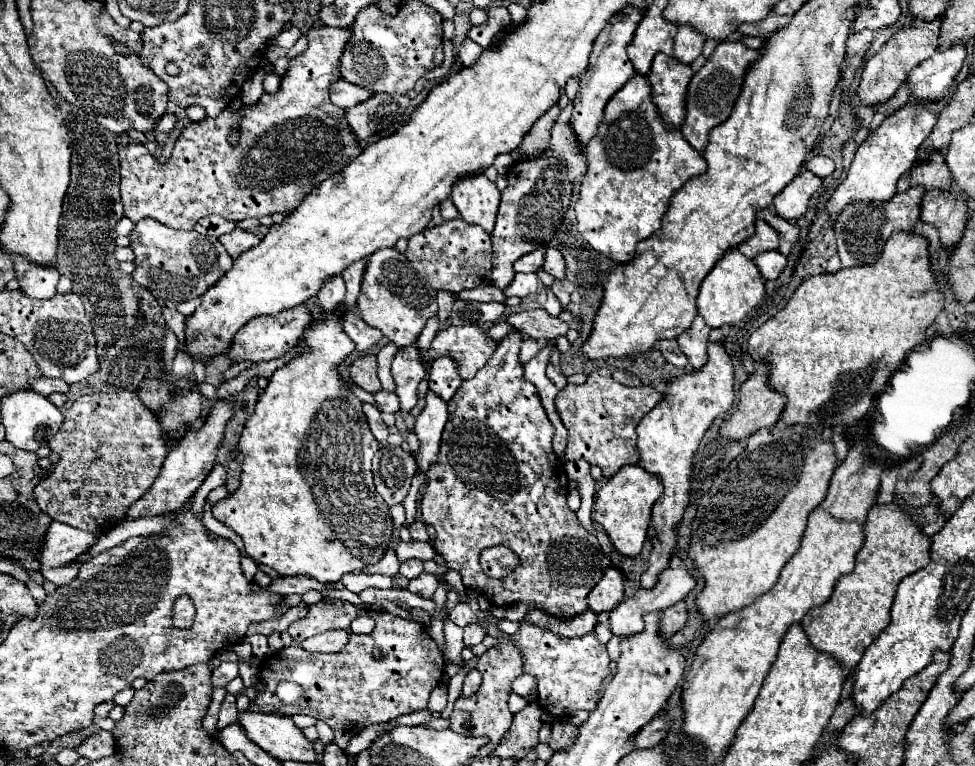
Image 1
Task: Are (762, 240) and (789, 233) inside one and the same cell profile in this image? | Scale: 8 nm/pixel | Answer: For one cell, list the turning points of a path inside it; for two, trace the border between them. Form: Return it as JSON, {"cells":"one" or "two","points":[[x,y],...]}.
{"cells":"two","points":[[758,218],[764,220],[764,222],[767,222],[778,233],[778,251]]}

